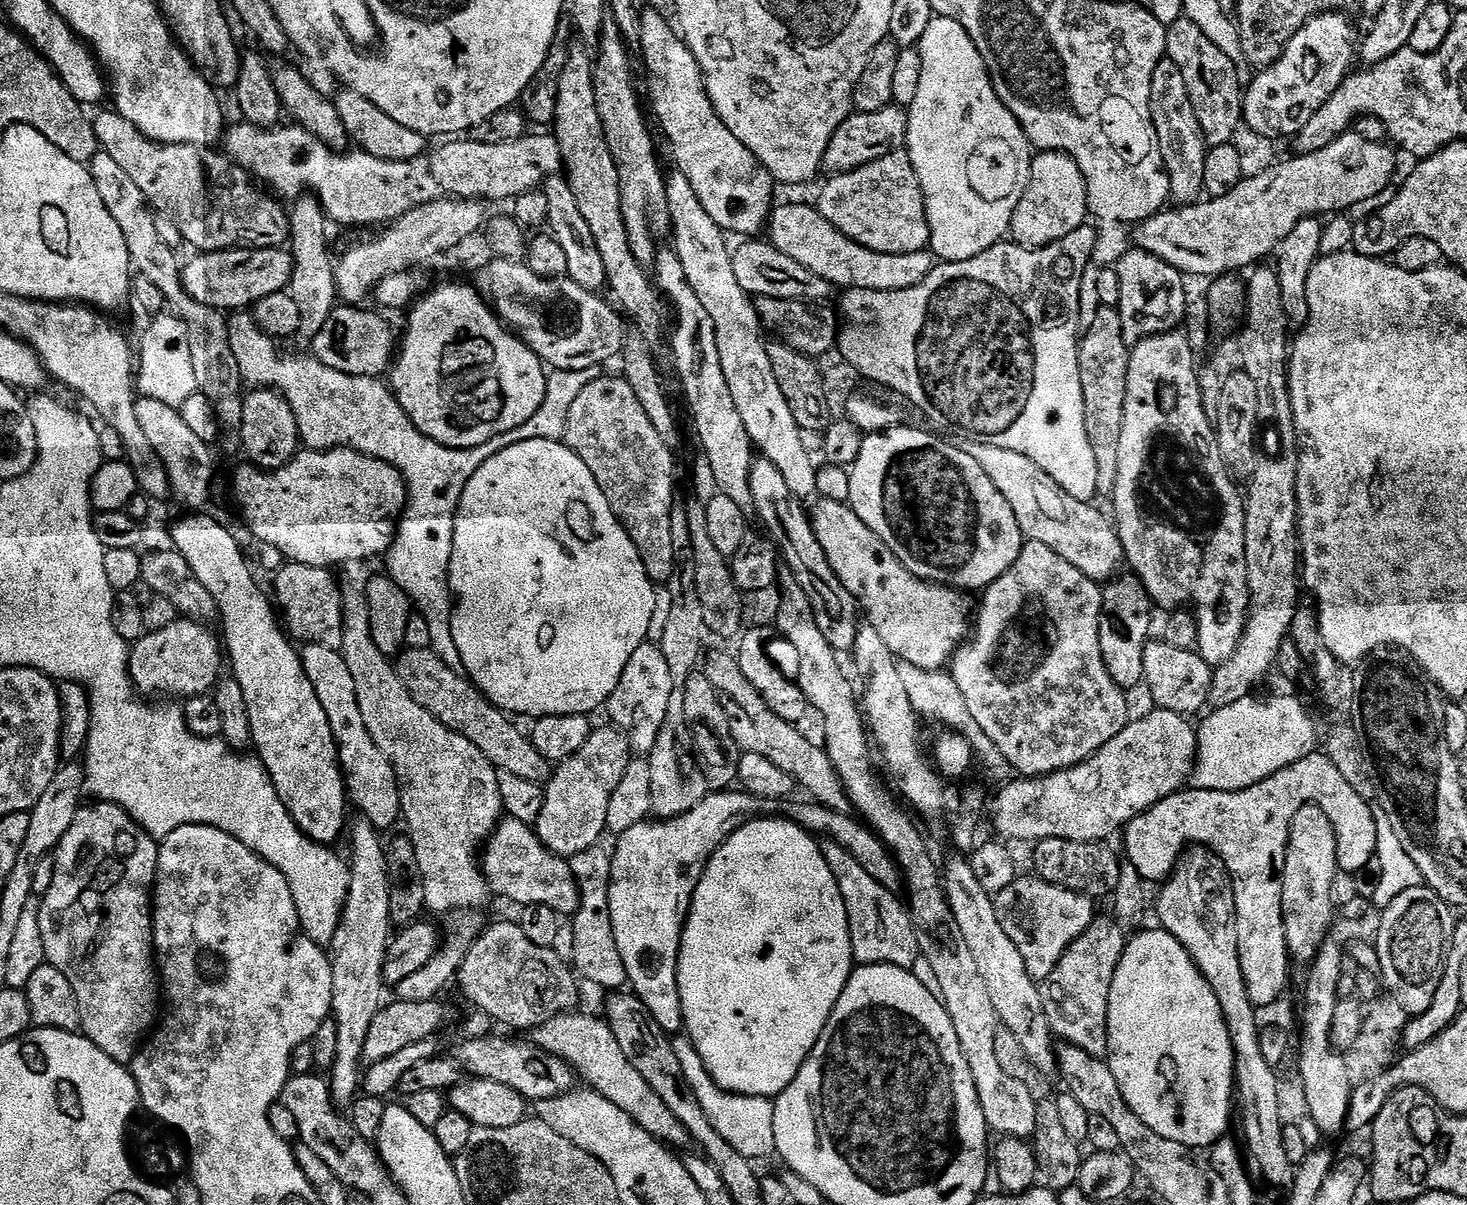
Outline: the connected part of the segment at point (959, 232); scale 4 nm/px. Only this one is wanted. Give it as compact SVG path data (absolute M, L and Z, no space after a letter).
M933 15L918 52L920 77L916 80L912 108L907 109L906 151L922 186L933 257L940 262L962 262L990 250L1009 235L1014 210L1022 202L1032 177L1034 145L1028 141L1018 118L998 98L978 46L974 46L970 34L954 18Z

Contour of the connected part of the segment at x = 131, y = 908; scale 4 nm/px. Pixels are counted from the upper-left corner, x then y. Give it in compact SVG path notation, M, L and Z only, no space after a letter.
M92 802L92 805L81 807L76 816L76 821L66 830L60 845L54 853L54 880L48 893L42 896L40 904L40 944L44 947L43 959L52 964L66 978L70 978L70 986L74 986L74 998L78 998L78 1010L80 1011L80 1023L83 1035L88 1037L98 1050L102 1050L110 1058L114 1058L120 1064L131 1065L137 1052L140 1051L141 1041L136 1041L139 1036L147 1037L153 1031L157 1023L156 1007L162 1004L162 988L158 983L158 964L154 959L154 945L152 942L152 893L156 883L156 867L160 857L160 845L153 837L149 836L127 812L123 812L116 804Z

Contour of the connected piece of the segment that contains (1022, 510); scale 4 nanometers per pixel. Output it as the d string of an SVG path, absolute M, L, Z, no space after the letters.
M964 438L959 441L962 450L986 470L986 478L998 486L1000 493L1010 502L1010 510L1014 510L1014 518L1018 518L1018 526L1022 530L1025 541L1033 540L1042 542L1044 546L1049 546L1059 557L1065 558L1072 566L1080 569L1082 574L1097 582L1106 582L1113 579L1119 573L1119 566L1125 561L1124 548L1121 545L1120 536L1115 530L1115 525L1096 508L1097 505L1071 497L1066 490L1062 490L1054 478L1038 466L1026 454L1017 454L1015 450L1002 450L1002 446L990 446L984 444L981 440Z

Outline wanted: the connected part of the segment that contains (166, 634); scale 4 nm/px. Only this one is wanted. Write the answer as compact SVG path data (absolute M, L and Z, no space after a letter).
M177 618L165 629L149 632L135 641L128 658L135 691L148 698L189 698L211 693L222 675L222 644L217 633L215 636L208 628L195 620Z

